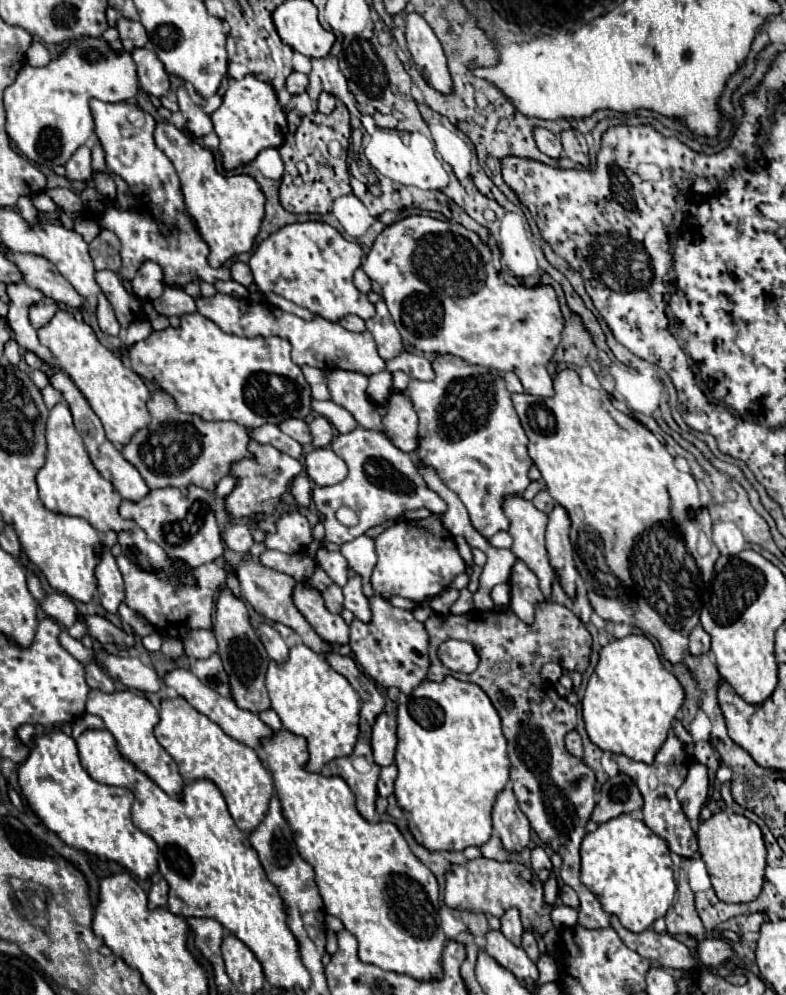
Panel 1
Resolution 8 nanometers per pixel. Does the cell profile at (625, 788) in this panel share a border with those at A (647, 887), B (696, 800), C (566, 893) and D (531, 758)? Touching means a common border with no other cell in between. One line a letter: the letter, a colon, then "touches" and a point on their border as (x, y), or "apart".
A: touches (616, 816)
B: apart
C: apart
D: touches (591, 811)

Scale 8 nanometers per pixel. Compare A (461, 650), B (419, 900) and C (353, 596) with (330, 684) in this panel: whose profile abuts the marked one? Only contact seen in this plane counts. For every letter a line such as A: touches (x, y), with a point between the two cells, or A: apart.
A: apart
B: touches (306, 747)
C: apart

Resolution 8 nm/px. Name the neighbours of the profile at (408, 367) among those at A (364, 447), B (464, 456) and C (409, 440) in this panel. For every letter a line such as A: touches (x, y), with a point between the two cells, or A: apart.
A: apart
B: touches (426, 380)
C: touches (403, 372)

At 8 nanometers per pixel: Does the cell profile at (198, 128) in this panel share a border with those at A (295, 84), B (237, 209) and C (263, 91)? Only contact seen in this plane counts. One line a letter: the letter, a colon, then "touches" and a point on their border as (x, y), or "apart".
A: apart
B: touches (189, 133)
C: touches (212, 123)

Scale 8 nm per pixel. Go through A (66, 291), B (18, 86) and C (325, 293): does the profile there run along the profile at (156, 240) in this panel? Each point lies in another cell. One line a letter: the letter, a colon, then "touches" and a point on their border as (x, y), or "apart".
A: apart
B: touches (105, 102)
C: apart

